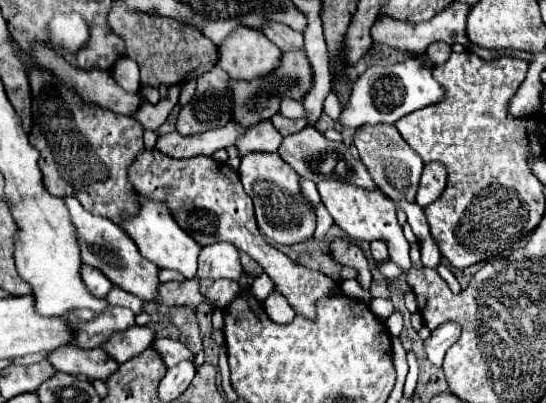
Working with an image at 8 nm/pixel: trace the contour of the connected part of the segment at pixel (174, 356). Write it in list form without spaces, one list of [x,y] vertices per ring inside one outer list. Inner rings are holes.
[[[155,339],[153,347],[161,353],[163,361],[167,367],[173,367],[185,359],[195,361],[195,355],[181,343],[181,341],[173,341],[173,339]]]

